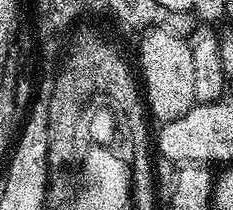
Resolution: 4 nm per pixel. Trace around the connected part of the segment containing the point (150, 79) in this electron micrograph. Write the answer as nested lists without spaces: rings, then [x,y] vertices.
[[[167,27],[149,28],[139,37],[140,72],[142,88],[146,93],[146,104],[157,116],[157,121],[167,122],[182,118],[196,103],[194,98],[194,58],[189,41]]]

